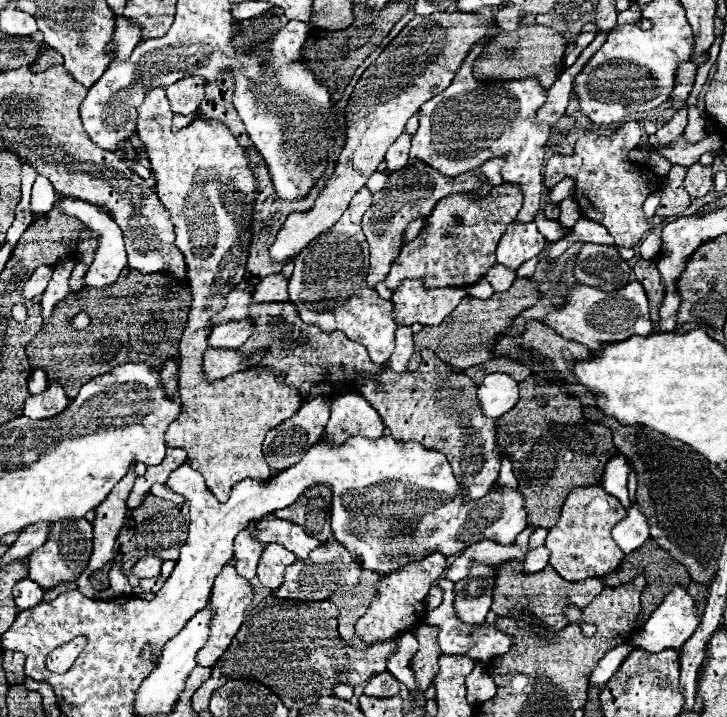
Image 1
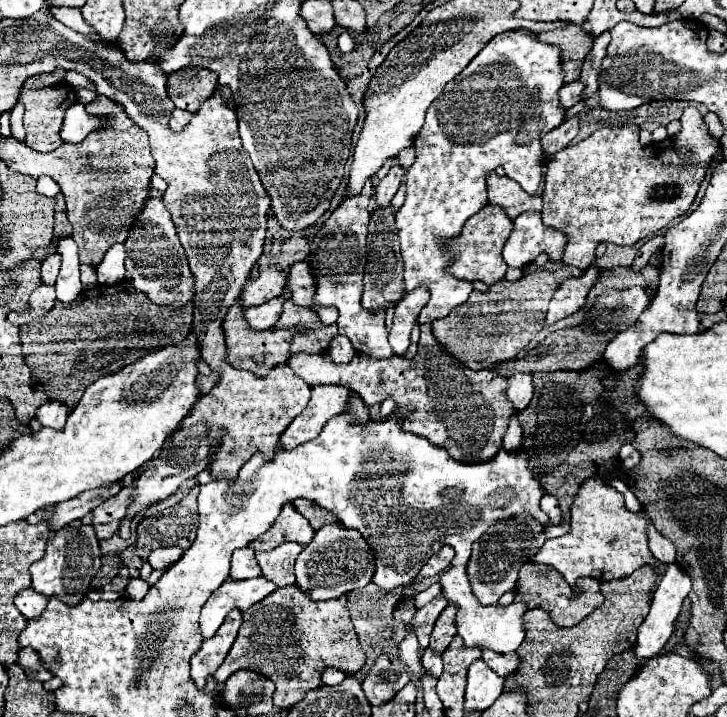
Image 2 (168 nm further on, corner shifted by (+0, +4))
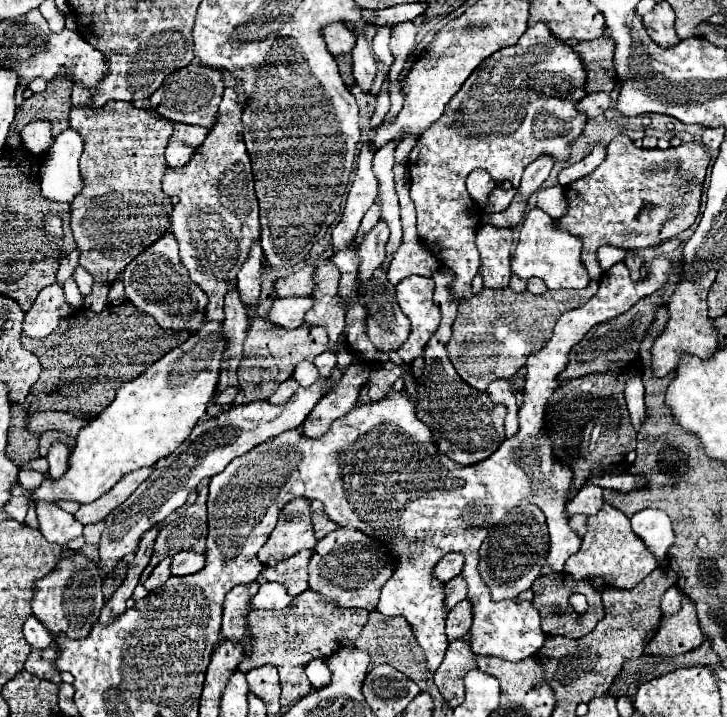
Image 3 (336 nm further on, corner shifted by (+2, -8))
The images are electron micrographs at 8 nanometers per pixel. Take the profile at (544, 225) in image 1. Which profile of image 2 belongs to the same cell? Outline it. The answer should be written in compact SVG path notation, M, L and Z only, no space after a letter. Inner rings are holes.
M495 172L487 176L487 192L489 202L503 206L511 220L528 210L542 211L543 208L542 195L529 196L517 182L507 176L497 176Z

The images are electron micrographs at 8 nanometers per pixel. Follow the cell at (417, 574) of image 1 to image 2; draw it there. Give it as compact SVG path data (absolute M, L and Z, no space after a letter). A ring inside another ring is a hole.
M443 546L435 556L431 556L431 558L427 560L427 564L425 564L425 566L421 568L421 572L415 576L415 584L421 584L423 580L445 572L445 570L451 566L453 554L455 554L455 552L453 552L451 546Z

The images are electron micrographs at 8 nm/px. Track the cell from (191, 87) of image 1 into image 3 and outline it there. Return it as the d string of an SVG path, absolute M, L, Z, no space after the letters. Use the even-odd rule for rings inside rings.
M189 64L177 72L171 72L163 84L153 92L149 98L151 108L161 114L163 118L169 118L171 122L183 122L183 124L195 124L211 128L221 96L223 96L223 74L221 70L213 70L205 64Z

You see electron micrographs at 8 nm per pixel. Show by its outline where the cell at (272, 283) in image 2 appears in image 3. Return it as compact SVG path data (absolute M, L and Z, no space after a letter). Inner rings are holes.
M303 266L299 272L277 280L275 294L277 298L285 296L311 296L313 292L313 272L317 266Z

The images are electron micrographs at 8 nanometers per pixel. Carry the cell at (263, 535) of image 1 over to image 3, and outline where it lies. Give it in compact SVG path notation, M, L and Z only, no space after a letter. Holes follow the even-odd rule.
M305 498L285 504L277 526L273 528L265 546L259 550L259 562L263 566L279 564L305 548L315 548L317 538L313 534L309 504L311 502Z

